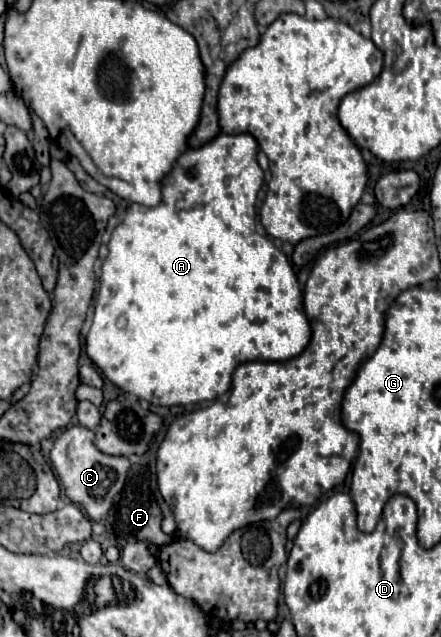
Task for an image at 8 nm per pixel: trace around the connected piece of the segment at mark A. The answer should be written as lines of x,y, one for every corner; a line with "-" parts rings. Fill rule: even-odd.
220,134
212,142
200,148
188,148
178,158
172,174
162,186
162,204
154,208
132,204
128,208
124,222
116,226
116,230
112,232
112,238
108,242
110,252
106,262
102,264
100,292
98,292
92,326
86,338
86,352
92,358
92,362
104,372
104,376
124,392
148,400
154,406
186,406
202,400
214,400
230,388
232,372
236,370
238,364
252,362
252,360
262,360
262,362
290,360
292,356
300,356
300,352
308,346
308,340
312,338
312,330
308,318
304,316
304,298
296,274
292,270
292,264
284,252
274,246
270,238
256,234
254,228
258,190
262,188
264,182
264,172
258,166
256,152
258,152
258,144
250,134
236,134
236,136

